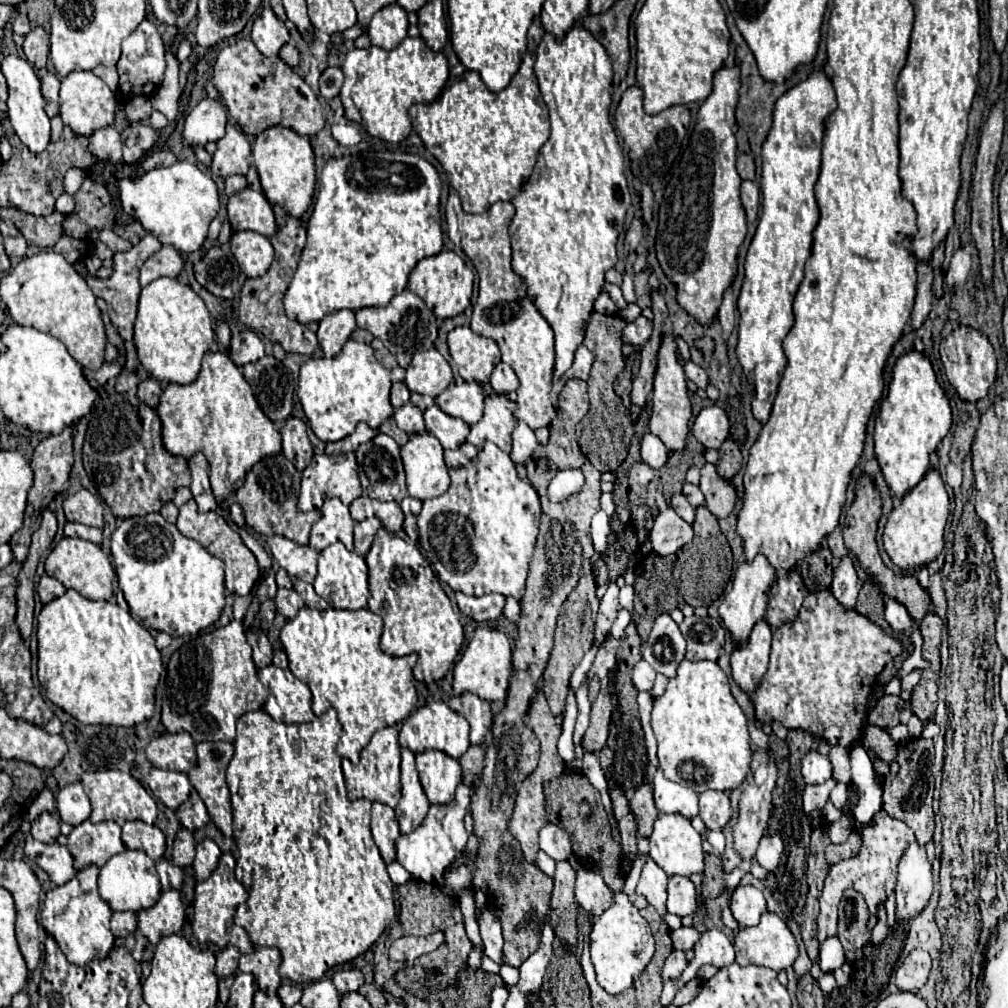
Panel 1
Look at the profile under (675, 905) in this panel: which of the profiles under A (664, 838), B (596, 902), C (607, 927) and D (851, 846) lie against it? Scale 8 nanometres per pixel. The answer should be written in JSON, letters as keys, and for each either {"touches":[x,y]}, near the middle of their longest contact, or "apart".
{"A":{"touches":[679,875]},"B":"apart","C":"apart","D":"apart"}

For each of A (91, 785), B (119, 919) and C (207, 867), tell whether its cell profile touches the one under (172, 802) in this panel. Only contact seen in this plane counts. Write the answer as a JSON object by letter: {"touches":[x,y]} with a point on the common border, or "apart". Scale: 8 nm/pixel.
{"A":{"touches":[150,792]},"B":"apart","C":"apart"}

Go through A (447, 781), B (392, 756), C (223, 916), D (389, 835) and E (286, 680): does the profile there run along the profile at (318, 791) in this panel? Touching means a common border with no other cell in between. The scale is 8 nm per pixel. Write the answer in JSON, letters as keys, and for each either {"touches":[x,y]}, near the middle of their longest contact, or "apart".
{"A":"apart","B":{"touches":[346,787]},"C":{"touches":[241,903]},"D":{"touches":[373,836]},"E":{"touches":[284,721]}}

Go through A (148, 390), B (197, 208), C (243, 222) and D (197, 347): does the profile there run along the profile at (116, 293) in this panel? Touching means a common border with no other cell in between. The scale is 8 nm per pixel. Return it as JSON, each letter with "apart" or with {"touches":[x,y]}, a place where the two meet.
{"A":"apart","B":{"touches":[155,237]},"C":"apart","D":{"touches":[136,313]}}

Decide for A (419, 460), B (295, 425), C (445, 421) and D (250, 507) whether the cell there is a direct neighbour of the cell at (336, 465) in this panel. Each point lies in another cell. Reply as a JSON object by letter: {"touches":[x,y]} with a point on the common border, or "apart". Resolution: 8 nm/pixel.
{"A":"apart","B":{"touches":[309,462]},"C":"apart","D":{"touches":[298,498]}}

